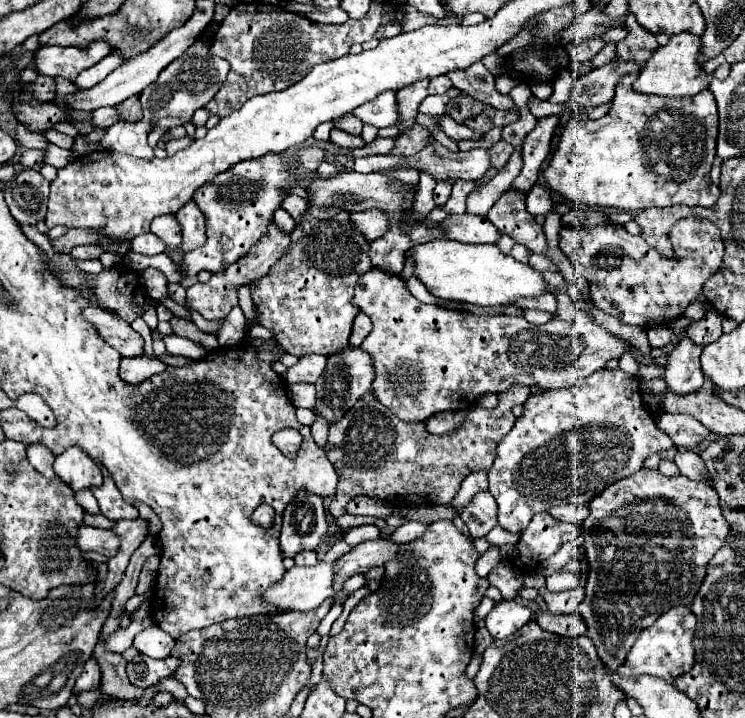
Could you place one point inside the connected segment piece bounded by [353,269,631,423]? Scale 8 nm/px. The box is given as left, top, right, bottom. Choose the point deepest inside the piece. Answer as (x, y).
(427, 359)

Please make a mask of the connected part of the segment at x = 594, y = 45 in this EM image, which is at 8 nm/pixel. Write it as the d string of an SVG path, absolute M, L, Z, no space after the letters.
M597 39L597 41L583 41L577 47L573 47L569 51L569 55L571 55L571 59L575 63L587 63L587 61L591 61L603 49L603 45L605 43L601 39Z

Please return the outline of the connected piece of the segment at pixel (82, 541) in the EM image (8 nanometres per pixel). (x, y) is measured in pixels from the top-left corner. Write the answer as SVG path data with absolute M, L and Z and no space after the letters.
M83 525L83 527L79 527L77 545L81 551L95 551L105 557L113 557L113 555L117 555L117 547L121 543L117 543L117 535L113 535L113 531Z

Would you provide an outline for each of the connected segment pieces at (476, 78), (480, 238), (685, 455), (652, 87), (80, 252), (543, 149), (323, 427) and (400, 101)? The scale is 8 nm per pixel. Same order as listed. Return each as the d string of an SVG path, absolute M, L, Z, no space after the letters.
M473 63L469 69L453 71L447 77L453 81L453 87L465 91L467 95L473 95L475 99L481 99L481 103L487 103L493 109L519 113L513 99L509 95L501 95L495 89L495 77L485 69L483 63Z
M449 215L445 221L441 221L443 229L449 233L449 239L461 241L461 243L491 243L497 245L501 239L501 233L489 223L487 217L479 215Z
M679 451L673 461L679 467L681 475L685 475L685 477L689 477L693 481L701 481L701 483L711 485L711 479L705 479L707 477L707 473L703 469L705 465L703 465L703 461L699 459L697 453L693 453L693 451Z
M679 33L679 35L671 37L665 47L659 47L657 51L653 51L653 55L641 65L641 71L633 83L633 89L637 93L671 95L671 97L691 97L691 95L697 95L699 91L707 89L713 75L707 75L697 65L699 47L701 47L701 37L697 37L697 35Z
M77 245L71 249L71 255L75 259L97 259L103 251L97 245Z
M557 115L541 117L537 121L537 127L525 137L525 143L523 143L523 163L525 165L523 165L523 171L517 175L517 179L513 181L511 185L513 189L529 191L535 185L541 165L551 153L551 137L553 137L557 123L559 123Z
M317 417L317 421L311 425L311 433L313 433L313 439L319 443L319 447L323 449L325 443L327 443L327 423L323 417Z
M423 79L423 81L417 81L417 83L397 91L397 113L399 113L397 125L403 125L401 133L407 133L413 127L419 103L427 97L427 85L429 85L429 81Z

